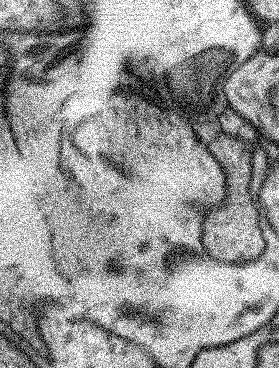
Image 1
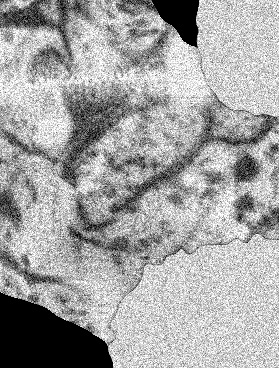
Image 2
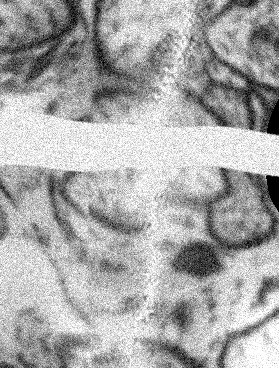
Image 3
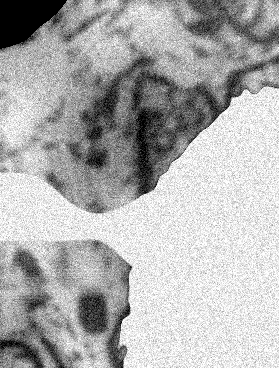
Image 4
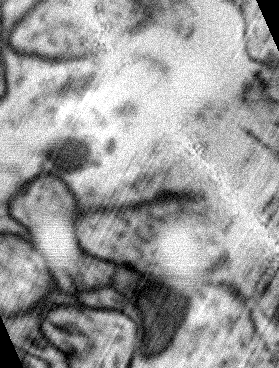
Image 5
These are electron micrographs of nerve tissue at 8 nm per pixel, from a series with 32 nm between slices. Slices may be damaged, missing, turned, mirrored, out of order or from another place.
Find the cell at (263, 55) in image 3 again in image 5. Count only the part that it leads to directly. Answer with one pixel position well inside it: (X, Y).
(99, 346)

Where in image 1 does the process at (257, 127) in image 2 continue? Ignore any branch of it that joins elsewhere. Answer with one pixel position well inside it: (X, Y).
(231, 235)

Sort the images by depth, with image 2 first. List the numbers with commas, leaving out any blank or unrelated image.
2, 4, 3, 1, 5

